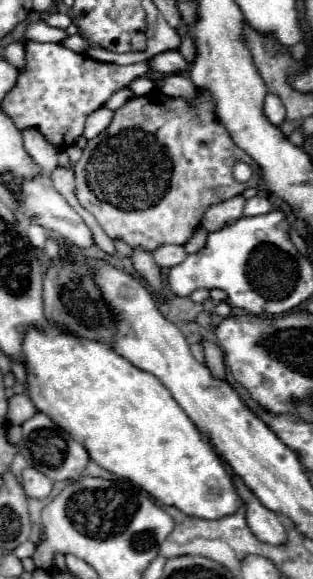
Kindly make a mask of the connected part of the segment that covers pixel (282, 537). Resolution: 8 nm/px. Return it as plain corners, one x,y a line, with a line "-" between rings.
234,477
234,483
236,483
236,489
238,489
240,497
246,503
248,527
252,529
252,533
256,533
256,537
264,543
286,545
288,543
288,529
278,519
278,515
272,513
270,509
266,509
264,505
260,505
260,501
254,497
254,493
238,477

